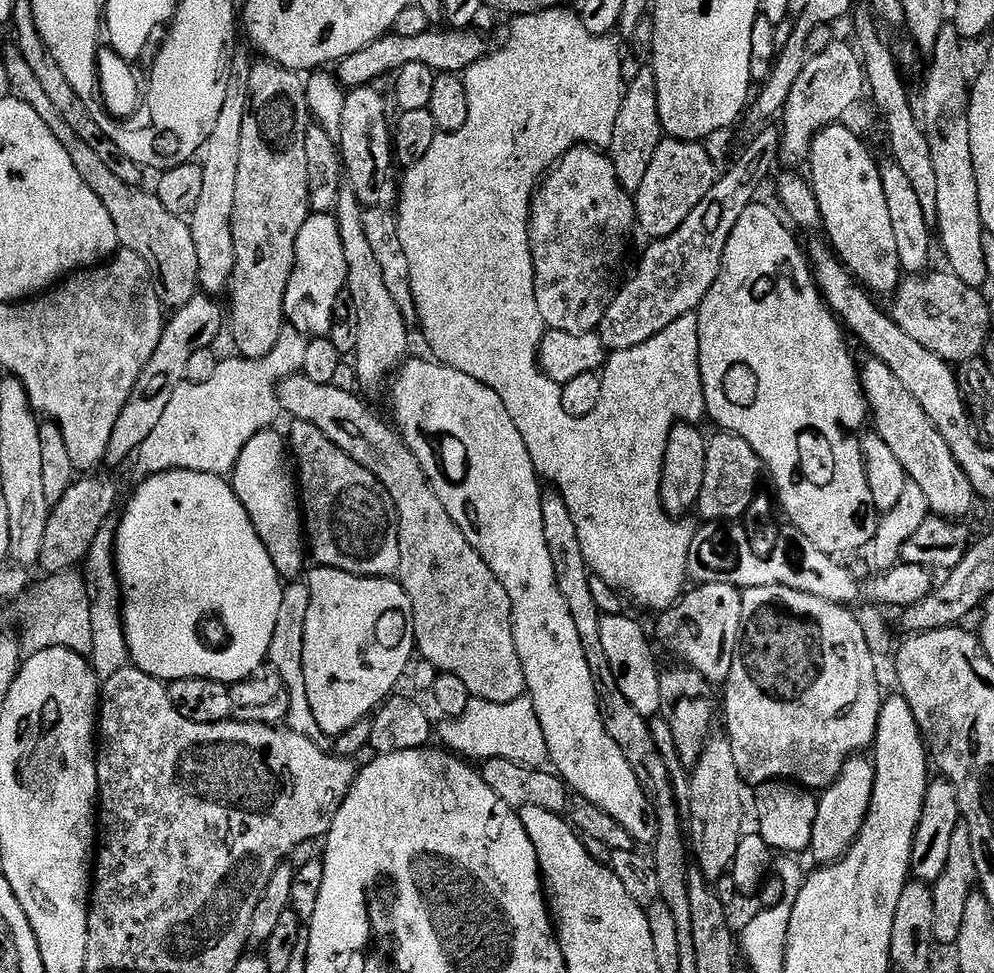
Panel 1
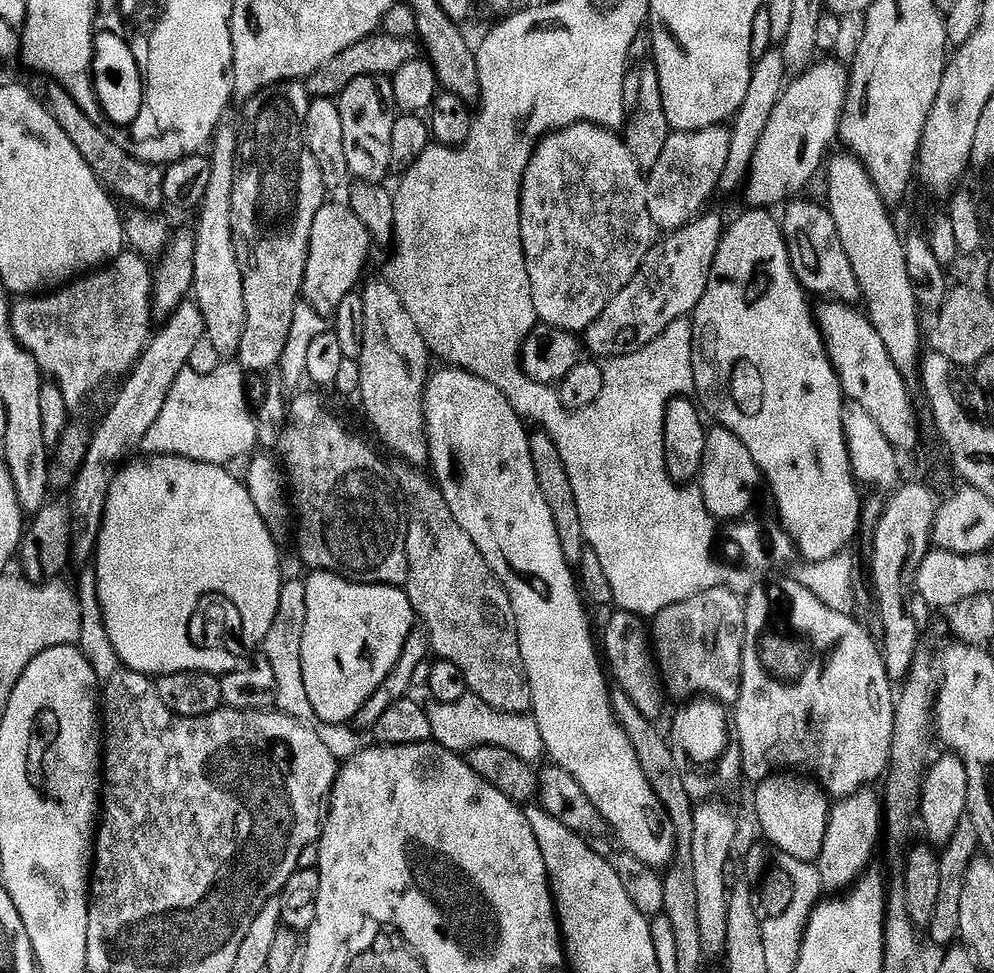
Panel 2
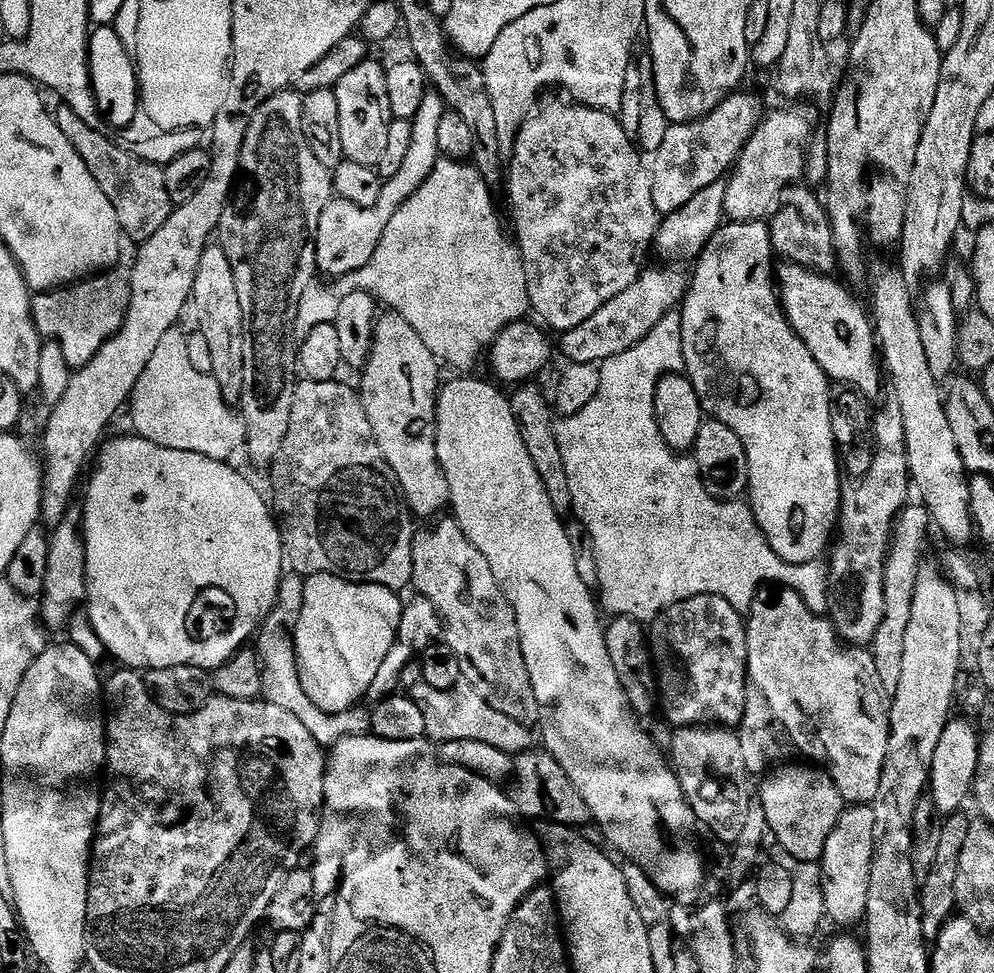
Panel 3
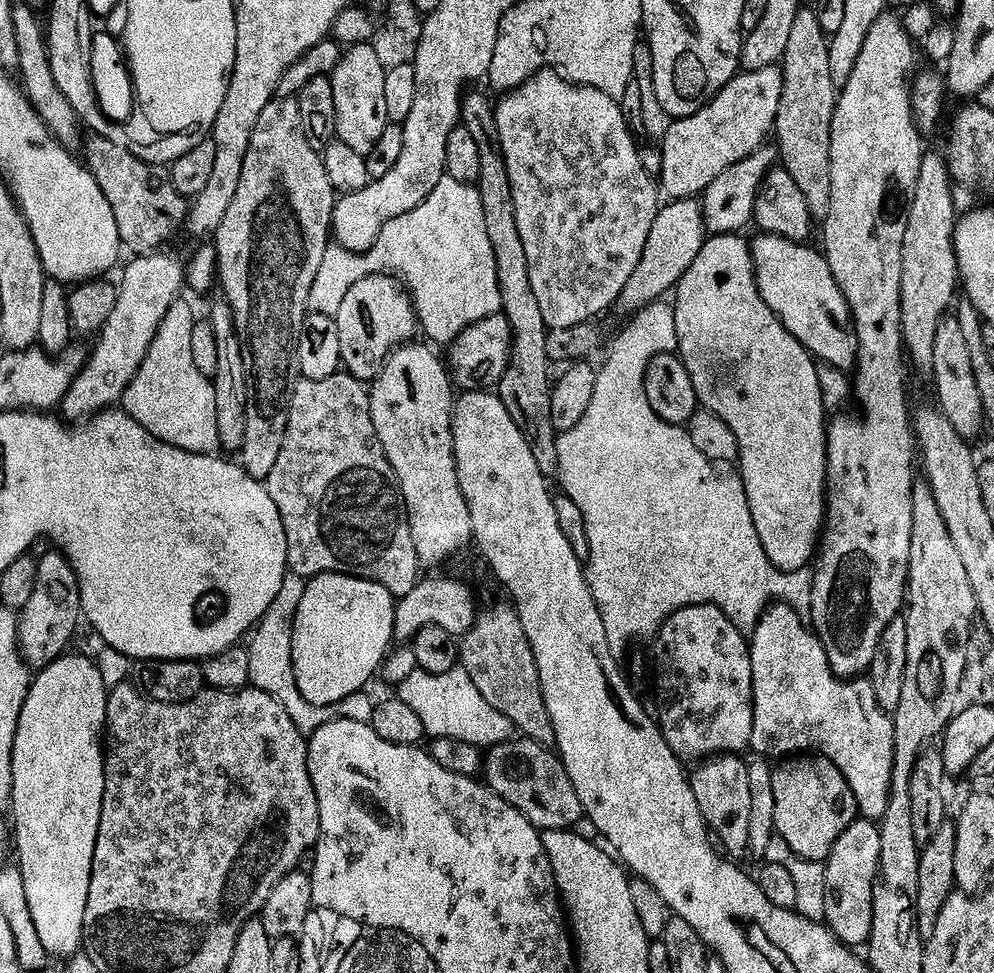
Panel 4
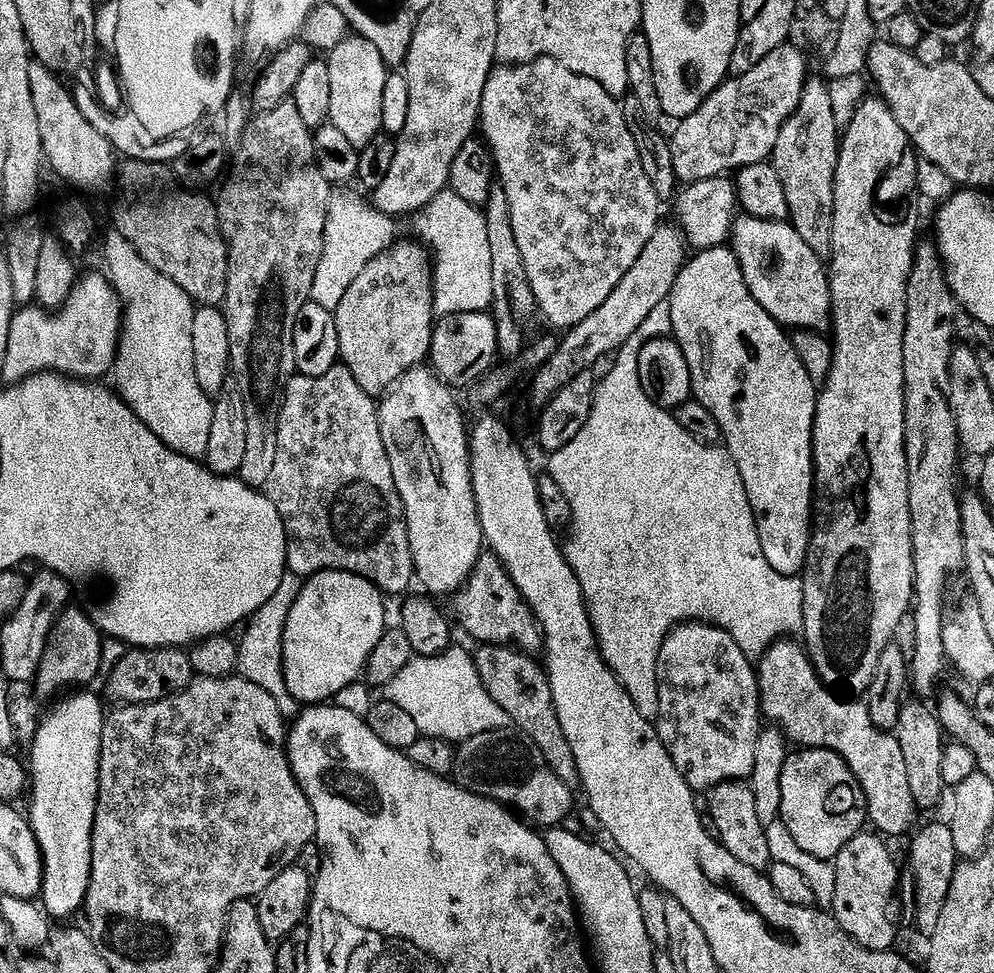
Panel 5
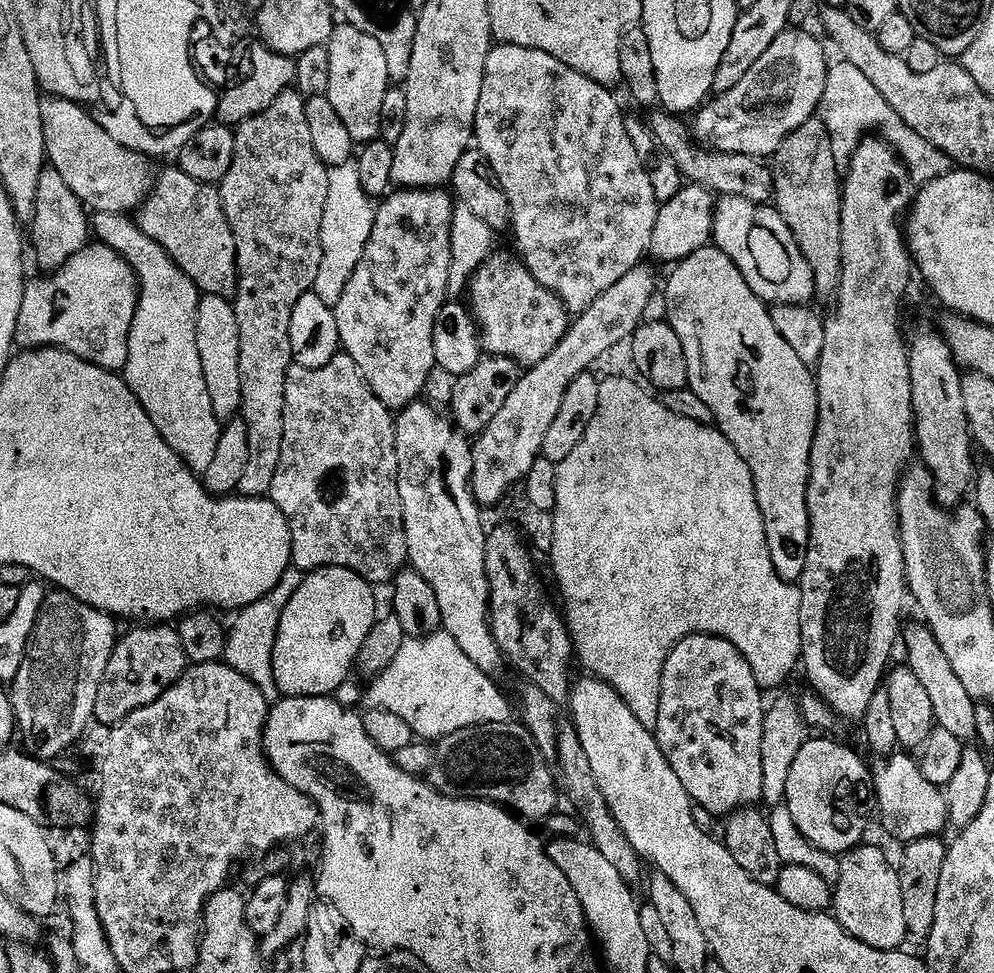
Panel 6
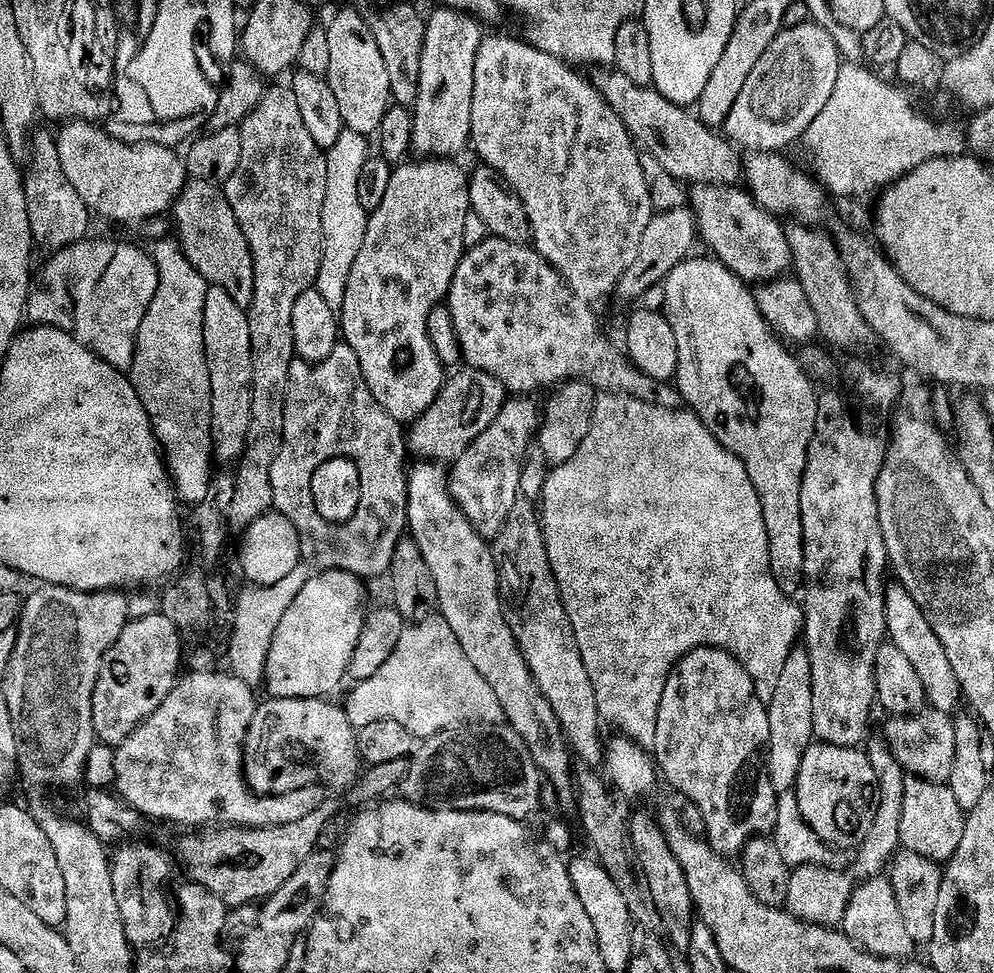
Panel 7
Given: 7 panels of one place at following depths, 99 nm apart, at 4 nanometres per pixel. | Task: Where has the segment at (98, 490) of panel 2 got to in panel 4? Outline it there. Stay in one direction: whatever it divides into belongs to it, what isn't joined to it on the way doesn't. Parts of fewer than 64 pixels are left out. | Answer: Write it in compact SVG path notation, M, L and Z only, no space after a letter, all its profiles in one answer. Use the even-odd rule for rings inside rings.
M51 551L36 560L38 578L34 594L30 602L26 602L26 606L18 612L20 653L24 655L25 664L32 670L50 666L59 656L65 655L69 651L68 643L71 642L76 627L82 624L78 578L63 552Z

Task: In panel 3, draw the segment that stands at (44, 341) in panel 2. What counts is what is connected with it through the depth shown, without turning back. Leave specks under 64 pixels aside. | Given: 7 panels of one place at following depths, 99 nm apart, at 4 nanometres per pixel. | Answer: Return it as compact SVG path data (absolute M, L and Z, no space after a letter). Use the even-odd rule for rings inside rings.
M117 266L87 280L69 284L51 292L33 295L32 317L41 337L51 338L62 346L66 362L73 370L84 368L102 350L102 346L122 326L132 293L131 271Z

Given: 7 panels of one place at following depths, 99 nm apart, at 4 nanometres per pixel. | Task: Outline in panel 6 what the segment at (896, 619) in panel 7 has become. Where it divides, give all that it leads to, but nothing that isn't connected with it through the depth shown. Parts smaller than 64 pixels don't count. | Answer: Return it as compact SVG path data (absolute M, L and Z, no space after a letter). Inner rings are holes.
M917 622L903 629L902 632L902 652L908 655L906 667L914 670L914 675L918 677L930 697L930 703L934 706L934 718L936 724L942 730L950 730L954 738L962 742L972 742L977 739L975 732L974 712L978 707L977 701L973 700L970 694L966 694L966 686L962 686L962 681L958 674L950 666L950 658L946 658L946 653L942 646L938 646L938 638L934 638L931 628L923 622Z

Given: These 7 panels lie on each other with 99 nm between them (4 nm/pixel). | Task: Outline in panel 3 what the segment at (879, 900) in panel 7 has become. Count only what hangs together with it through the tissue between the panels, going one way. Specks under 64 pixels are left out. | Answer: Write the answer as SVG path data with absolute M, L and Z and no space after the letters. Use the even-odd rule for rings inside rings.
M858 804L845 807L844 813L838 818L838 826L830 830L830 838L826 838L826 850L824 857L818 862L820 866L820 877L822 878L822 894L826 898L826 916L829 921L833 920L836 924L841 924L841 929L852 930L852 927L859 925L866 914L866 898L870 894L870 862L874 862L874 810L867 804Z

